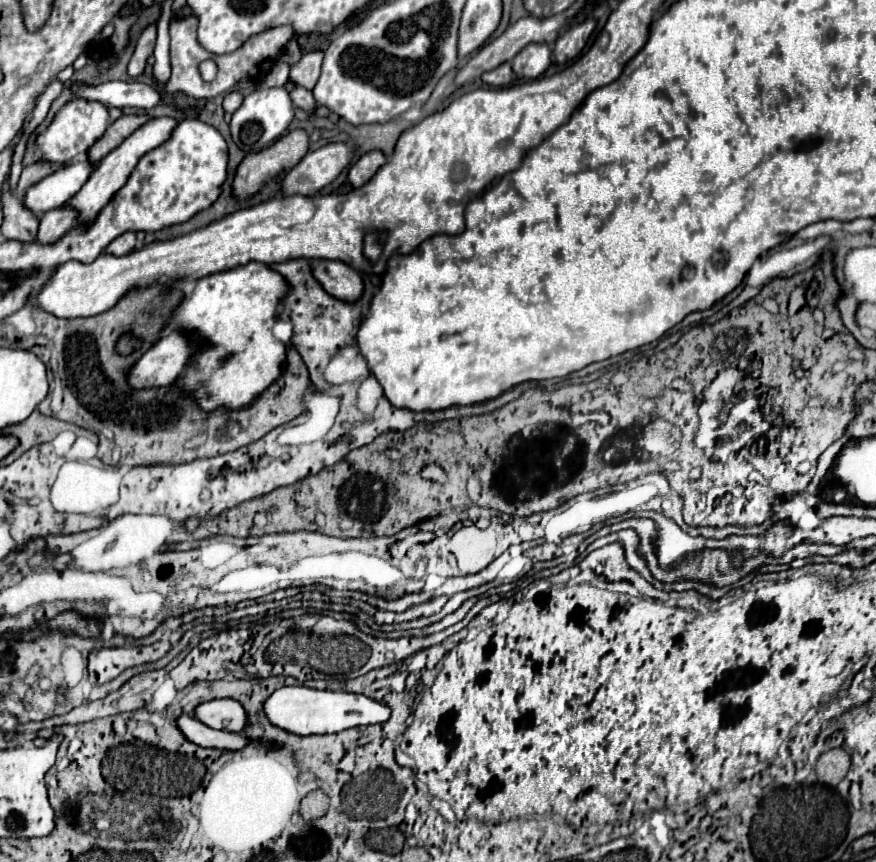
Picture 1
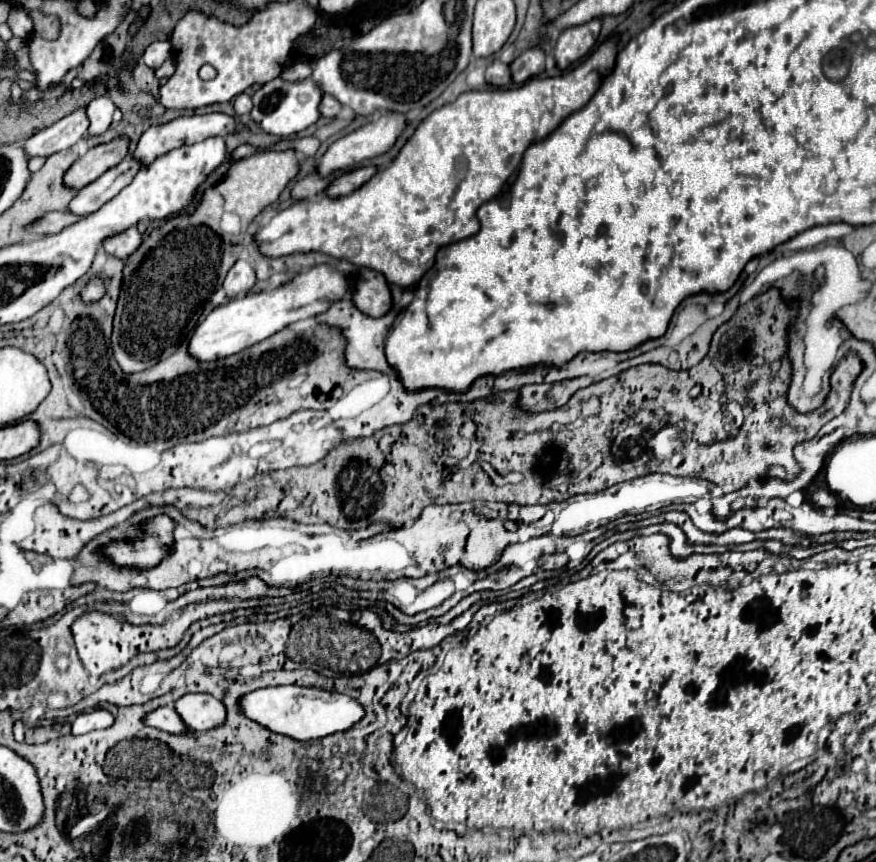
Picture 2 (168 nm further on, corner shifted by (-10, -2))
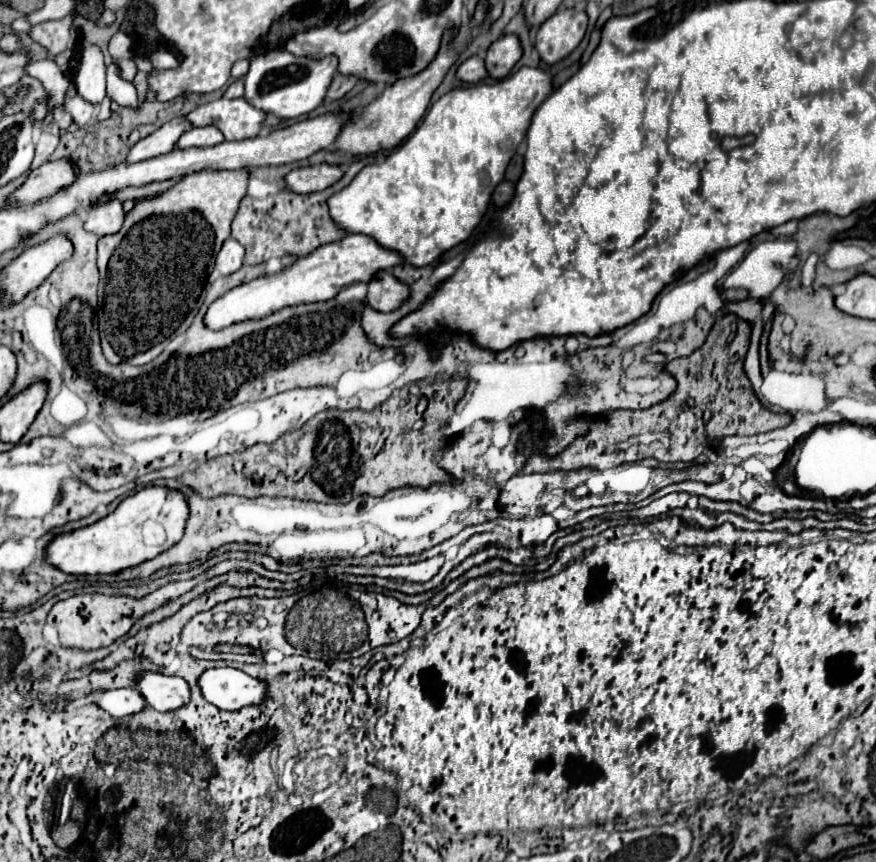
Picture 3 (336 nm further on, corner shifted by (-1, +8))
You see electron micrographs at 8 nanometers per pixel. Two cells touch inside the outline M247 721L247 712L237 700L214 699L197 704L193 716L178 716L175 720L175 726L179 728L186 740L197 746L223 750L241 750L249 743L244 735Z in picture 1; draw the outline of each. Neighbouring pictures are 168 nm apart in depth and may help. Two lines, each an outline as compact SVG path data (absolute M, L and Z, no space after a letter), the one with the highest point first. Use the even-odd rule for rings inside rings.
M232 699L207 700L197 704L193 718L200 720L212 730L244 733L247 727L247 712L243 706Z
M180 715L175 720L182 736L189 742L204 748L223 750L241 750L249 741L244 733L226 732L226 730L212 730L193 716Z

